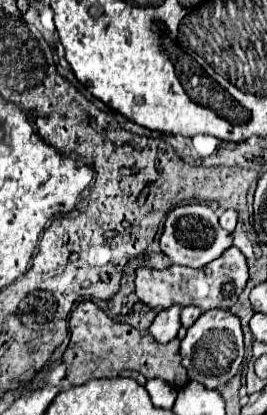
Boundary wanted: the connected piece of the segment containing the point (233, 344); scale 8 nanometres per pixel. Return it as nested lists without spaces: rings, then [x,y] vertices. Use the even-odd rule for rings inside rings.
[[[225,309],[205,311],[203,317],[199,317],[199,321],[195,321],[195,325],[187,329],[185,339],[181,341],[183,367],[187,369],[189,379],[195,379],[209,389],[227,383],[239,371],[243,363],[243,355],[245,349],[243,349],[241,323],[235,315],[231,315]]]

